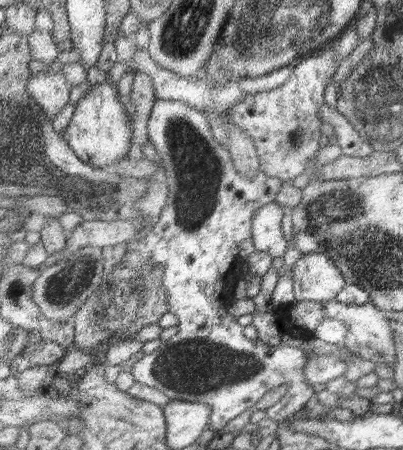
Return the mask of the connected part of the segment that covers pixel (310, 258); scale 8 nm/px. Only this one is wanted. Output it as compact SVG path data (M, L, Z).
M303 253L292 266L295 295L298 301L328 303L347 285L341 268L326 254Z

